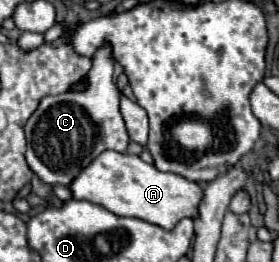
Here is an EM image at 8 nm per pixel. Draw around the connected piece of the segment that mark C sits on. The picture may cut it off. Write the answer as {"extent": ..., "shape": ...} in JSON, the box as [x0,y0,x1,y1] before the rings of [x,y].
{"extent":[24,74,130,186],"shape":[[[92,74],[88,78],[88,88],[86,90],[68,90],[64,94],[58,96],[46,96],[40,100],[38,108],[34,110],[34,114],[28,118],[28,122],[24,124],[24,132],[26,132],[26,162],[30,166],[30,170],[44,182],[44,184],[64,184],[68,186],[90,162],[94,162],[94,158],[98,158],[98,154],[102,154],[104,150],[116,150],[120,154],[126,152],[130,136],[128,130],[124,126],[120,108],[118,108],[118,88],[112,82],[110,74]]]}

